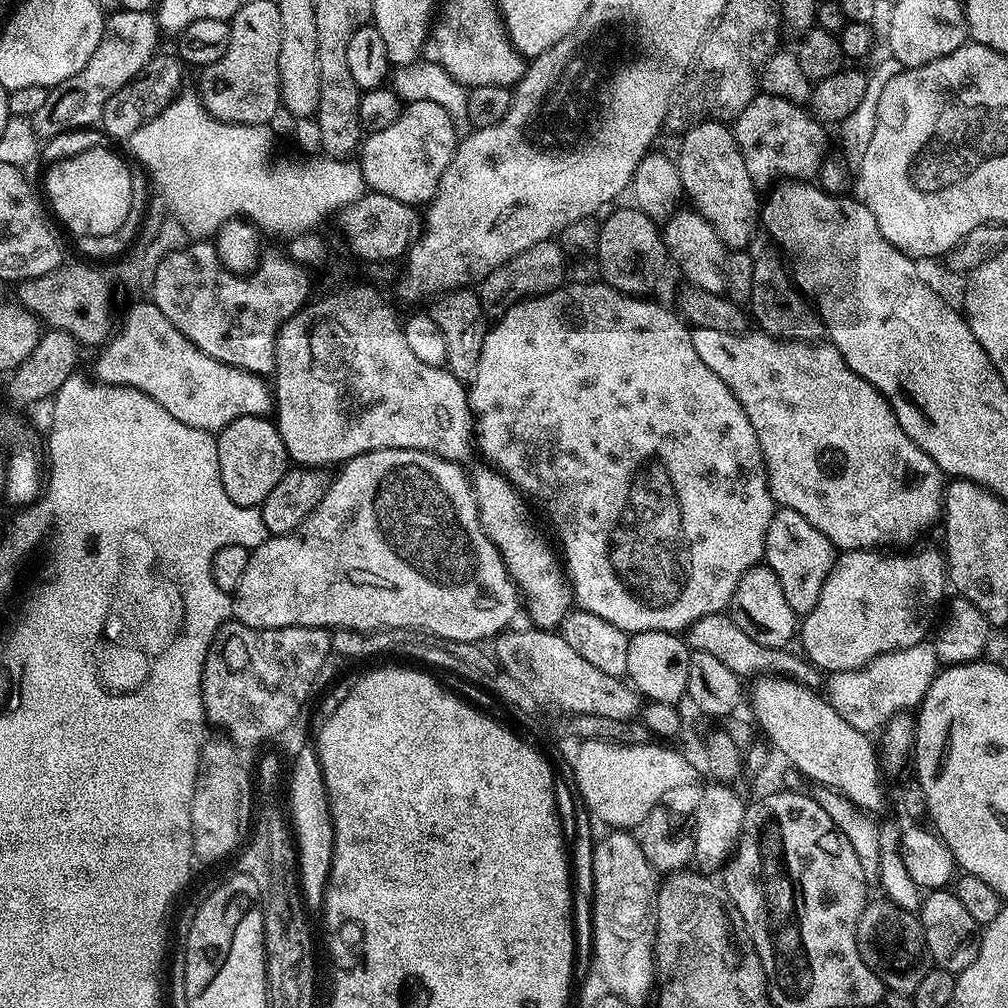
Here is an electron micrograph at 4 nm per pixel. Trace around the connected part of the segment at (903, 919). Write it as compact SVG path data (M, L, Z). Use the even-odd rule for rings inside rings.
M887 898L873 899L865 904L862 914L856 923L856 945L858 954L862 954L862 962L870 966L870 970L884 983L889 993L901 992L904 998L911 997L914 990L918 990L918 982L926 978L930 967L930 957L926 946L926 934L920 925L920 917L915 911L908 911Z

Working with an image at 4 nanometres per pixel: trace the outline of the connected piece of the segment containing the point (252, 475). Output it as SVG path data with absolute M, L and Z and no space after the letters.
M243 416L220 429L216 436L216 462L220 482L230 502L243 508L263 504L266 494L278 486L290 467L288 451L275 423L262 416Z

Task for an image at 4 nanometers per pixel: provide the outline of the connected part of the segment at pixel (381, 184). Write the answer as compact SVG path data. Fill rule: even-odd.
M438 102L408 104L401 111L398 122L394 122L386 130L370 132L363 137L358 149L358 163L364 175L365 185L371 191L381 192L409 206L427 205L432 195L436 193L436 187L450 158L456 153L458 143L456 132L458 132L457 125L453 124L450 114L446 114L446 110L438 106Z

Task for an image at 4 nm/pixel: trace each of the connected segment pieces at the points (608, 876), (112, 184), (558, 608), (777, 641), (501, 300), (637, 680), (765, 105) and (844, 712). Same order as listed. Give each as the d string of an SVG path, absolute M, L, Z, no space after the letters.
M612 830L609 836L595 841L592 849L592 925L594 939L594 968L604 979L604 984L611 995L622 998L629 1006L636 1006L654 992L656 979L656 890L658 887L657 873L646 862L640 849L640 841L631 831Z
M88 148L85 152L76 152L73 156L58 161L44 180L51 215L57 221L60 219L76 238L113 234L118 226L122 226L122 222L126 222L127 212L131 208L128 167L122 157L115 156L108 148Z
M484 466L470 480L470 492L476 495L476 512L480 515L483 539L498 550L509 579L518 589L522 604L528 607L528 616L533 625L541 630L556 630L574 604L572 585L566 575L561 557L552 553L548 540L532 525L528 517L525 497L499 471Z
M761 562L746 569L732 594L727 611L734 623L762 646L787 649L798 632L798 617L790 610L790 602L786 602L786 594L782 594L782 582L778 582L778 574Z
M555 239L543 240L530 250L510 258L502 266L498 266L484 280L479 281L478 295L480 305L484 307L484 315L488 318L499 318L506 310L522 300L533 296L544 296L565 283L564 264L566 257Z
M633 632L628 637L626 676L641 697L679 705L688 691L690 649L675 632Z
M758 94L742 110L734 121L734 135L736 145L740 148L742 162L746 164L746 170L753 184L763 186L771 180L784 180L780 182L808 182L817 175L826 155L824 149L825 125L821 124L815 117L809 116L800 109L799 103L783 100L780 96Z
M931 642L906 646L902 650L875 656L860 668L831 673L827 677L826 699L839 716L854 726L854 730L872 734L872 731L875 733L881 729L889 717L897 712L912 710L921 704L940 667L941 662Z

